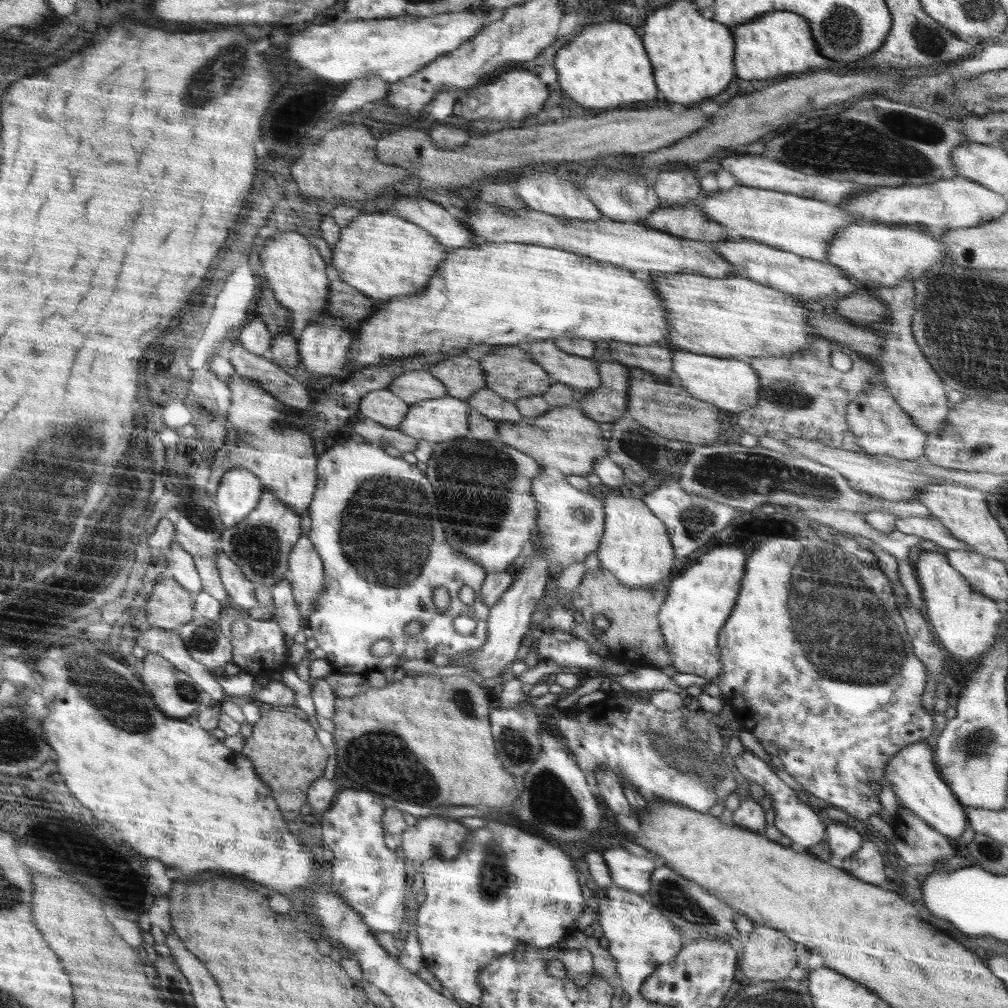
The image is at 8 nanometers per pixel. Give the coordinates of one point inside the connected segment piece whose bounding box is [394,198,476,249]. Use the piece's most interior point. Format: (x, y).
(452, 233)

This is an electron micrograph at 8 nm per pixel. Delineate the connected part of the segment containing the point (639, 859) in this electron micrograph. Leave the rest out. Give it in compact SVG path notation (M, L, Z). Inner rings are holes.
M612 848L602 853L610 877L616 887L645 896L650 890L650 876L658 866L644 856L636 856L624 848Z

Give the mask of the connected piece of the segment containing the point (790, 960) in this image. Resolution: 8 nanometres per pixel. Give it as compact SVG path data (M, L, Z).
M757 926L760 928L752 930L748 946L742 949L741 970L745 981L760 983L788 979L790 970L798 965L794 952L796 944L770 926Z

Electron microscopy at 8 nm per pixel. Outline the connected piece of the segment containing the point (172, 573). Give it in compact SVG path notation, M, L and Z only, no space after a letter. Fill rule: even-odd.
M176 542L172 543L166 552L167 572L166 575L174 578L178 584L181 584L192 594L202 590L202 581L193 557L185 552Z

